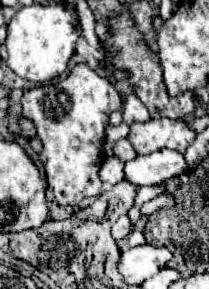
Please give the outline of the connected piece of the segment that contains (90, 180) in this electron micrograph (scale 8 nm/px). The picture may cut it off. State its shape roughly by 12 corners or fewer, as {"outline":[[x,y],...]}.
{"outline":[[85,63],[25,91],[59,205],[101,193],[101,143],[121,109]]}

